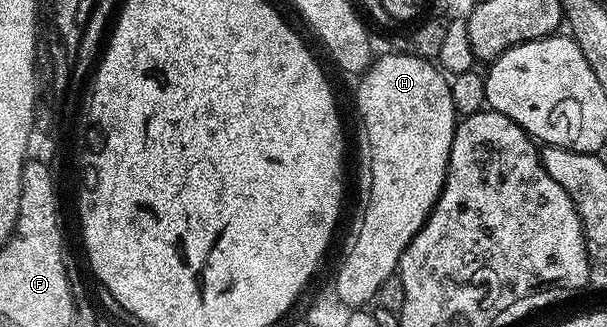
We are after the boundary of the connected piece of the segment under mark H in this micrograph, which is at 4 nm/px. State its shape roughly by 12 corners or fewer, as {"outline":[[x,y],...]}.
{"outline":[[427,57],[375,58],[368,202],[336,273],[364,307],[436,206],[458,124]]}

